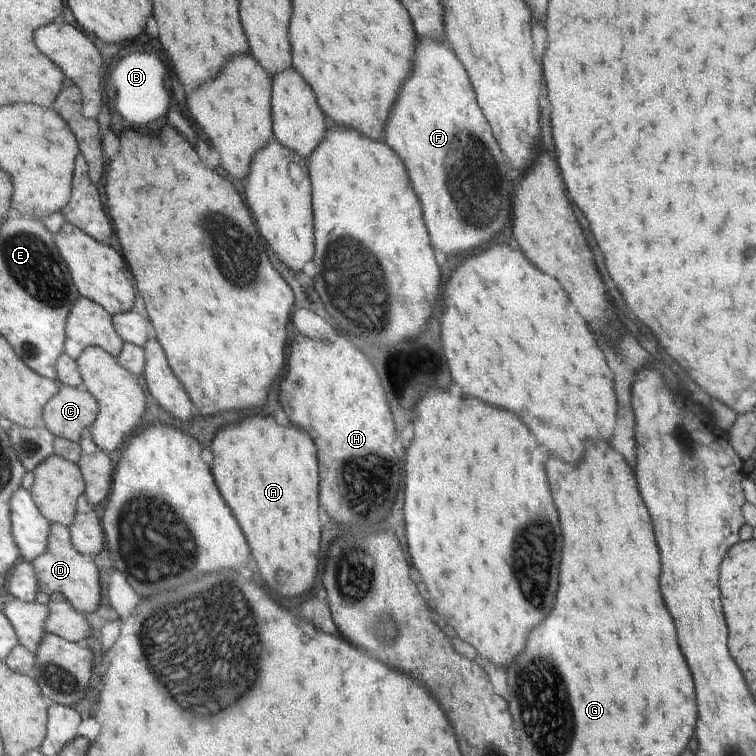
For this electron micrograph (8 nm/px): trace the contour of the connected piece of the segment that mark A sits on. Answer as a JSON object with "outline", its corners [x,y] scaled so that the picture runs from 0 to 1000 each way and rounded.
{"outline":[[[331,550],[317,561],[296,566],[283,585],[286,616],[283,627],[294,640],[294,653],[315,683],[315,693],[331,709],[336,741],[344,762],[370,791],[389,791],[405,786],[421,754],[423,733],[423,685],[421,685],[421,611],[418,590],[410,577],[389,563],[370,563],[360,550]]]}

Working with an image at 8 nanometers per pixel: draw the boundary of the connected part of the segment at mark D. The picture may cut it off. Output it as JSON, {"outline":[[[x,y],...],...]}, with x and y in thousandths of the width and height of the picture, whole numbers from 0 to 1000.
{"outline":[[[70,690],[65,714],[65,726],[54,733],[45,749],[52,765],[52,780],[70,786],[82,784],[110,812],[124,810],[135,796],[135,772],[132,772],[132,754],[124,741],[114,741],[111,734],[98,722],[97,709],[91,696]]]}

